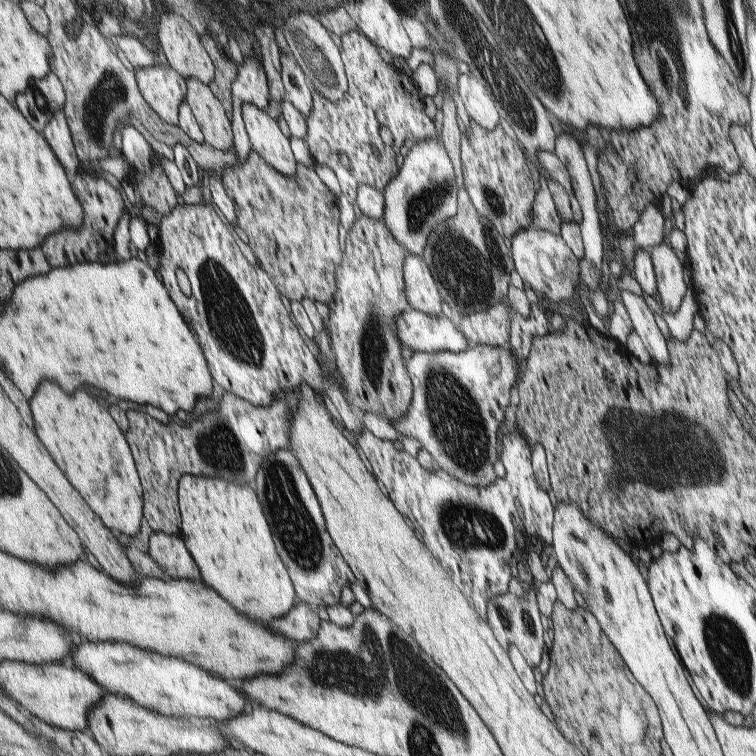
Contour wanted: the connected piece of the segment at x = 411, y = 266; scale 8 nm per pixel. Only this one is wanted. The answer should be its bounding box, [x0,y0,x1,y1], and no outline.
[403,254,442,316]

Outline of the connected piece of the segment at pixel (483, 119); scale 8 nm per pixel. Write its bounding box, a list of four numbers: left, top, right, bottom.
[457,73,499,131]

